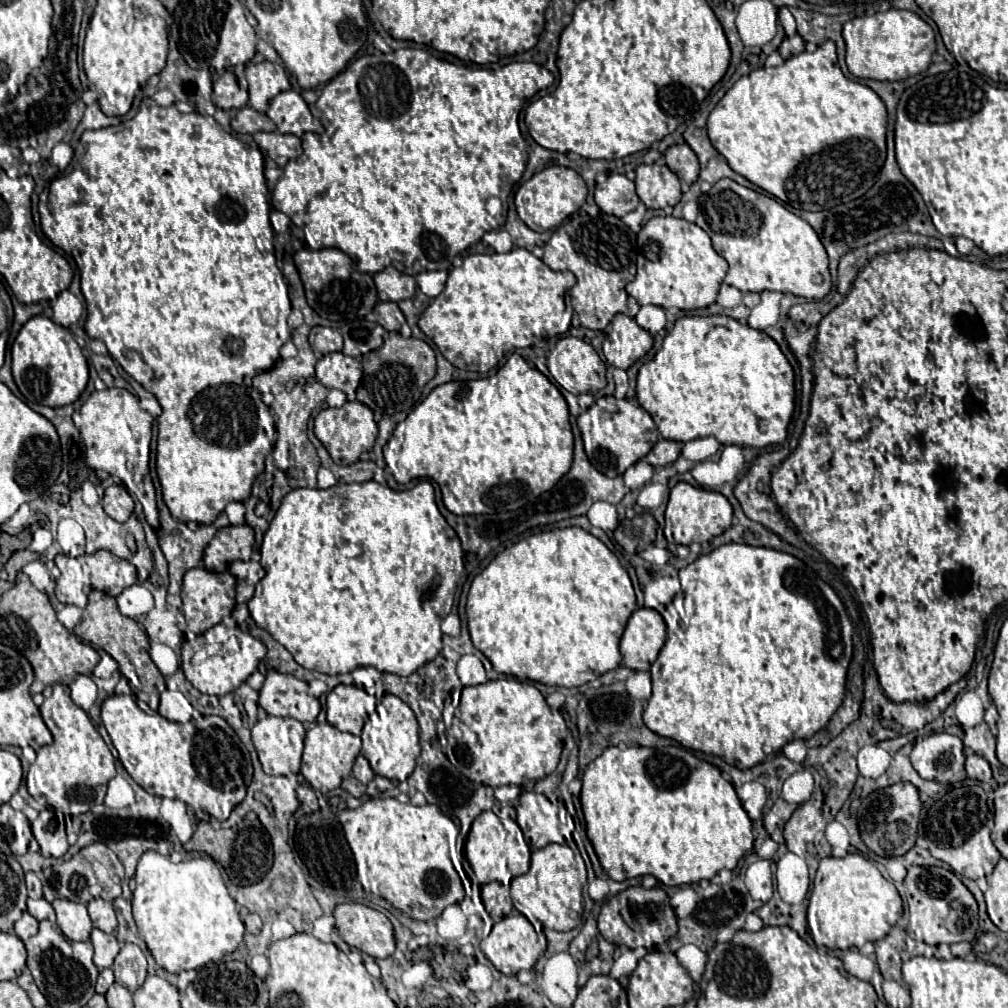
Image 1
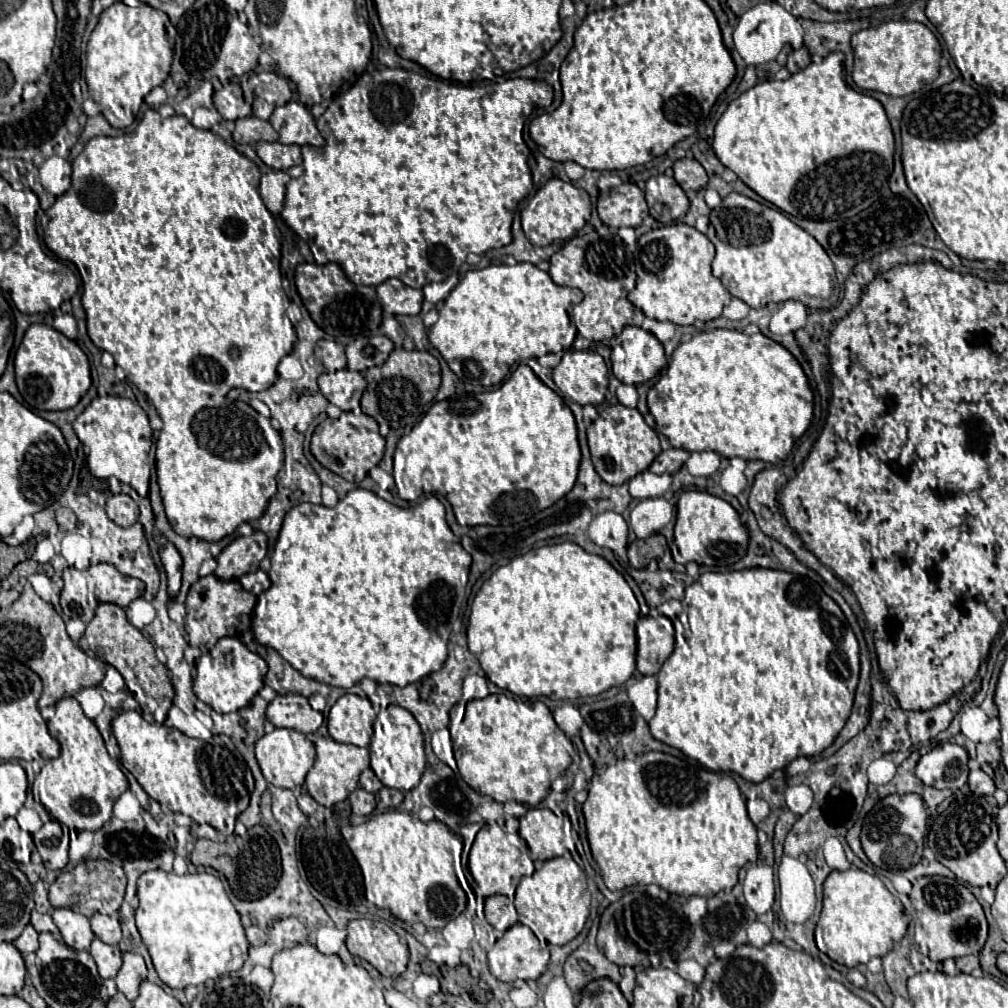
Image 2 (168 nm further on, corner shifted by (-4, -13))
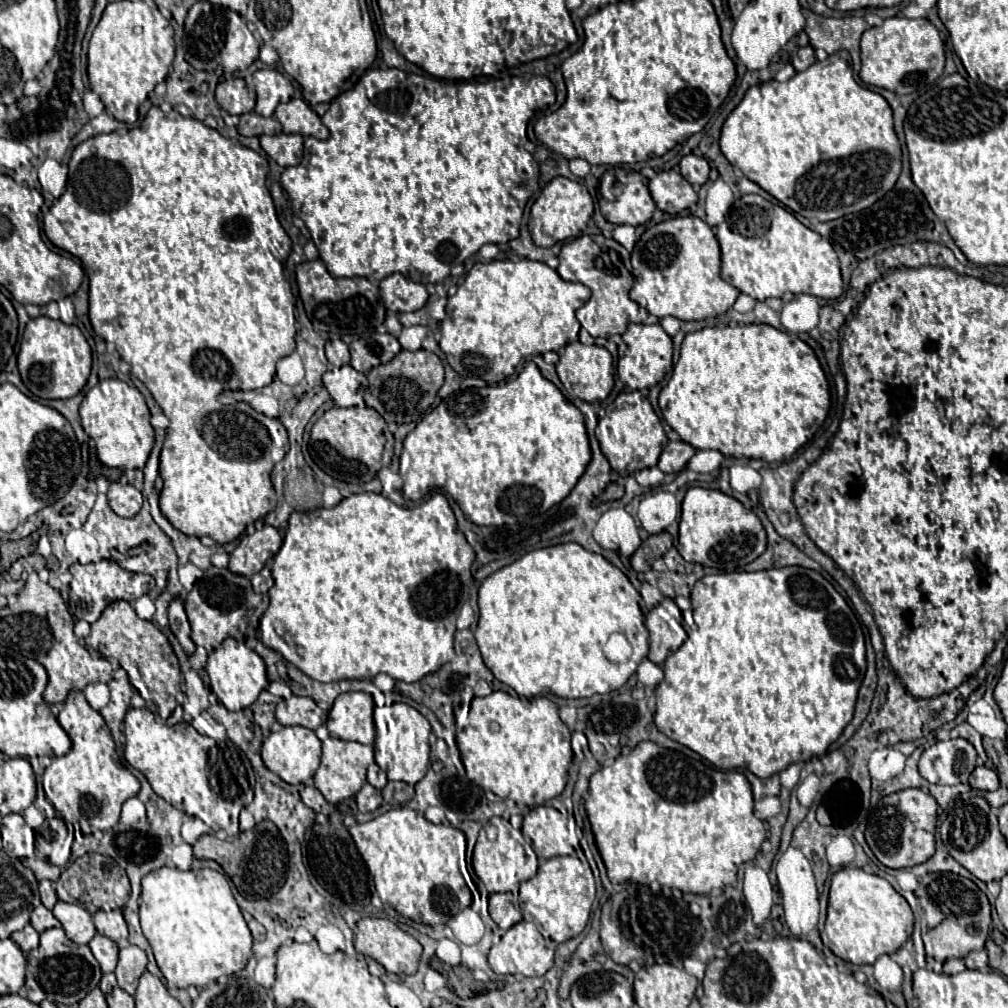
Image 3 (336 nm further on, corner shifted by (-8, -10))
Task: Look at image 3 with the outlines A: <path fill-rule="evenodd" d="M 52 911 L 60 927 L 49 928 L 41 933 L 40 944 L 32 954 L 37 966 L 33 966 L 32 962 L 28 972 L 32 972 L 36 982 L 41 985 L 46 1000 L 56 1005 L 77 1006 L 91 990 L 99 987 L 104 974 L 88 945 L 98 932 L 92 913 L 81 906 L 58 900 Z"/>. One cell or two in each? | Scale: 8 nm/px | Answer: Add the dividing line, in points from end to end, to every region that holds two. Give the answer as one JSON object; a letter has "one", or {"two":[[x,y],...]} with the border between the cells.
{"A":{"two":[[60,927],[70,939],[76,943],[87,945]]}}

